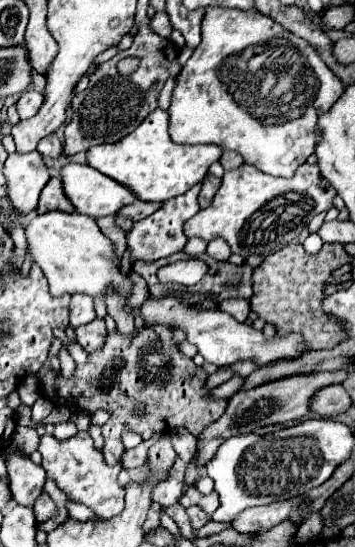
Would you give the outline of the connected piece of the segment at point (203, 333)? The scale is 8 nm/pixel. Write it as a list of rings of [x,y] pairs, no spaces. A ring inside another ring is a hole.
[[[148,296],[142,306],[142,320],[148,324],[170,324],[172,328],[182,328],[186,332],[186,340],[198,348],[198,352],[204,356],[206,362],[212,362],[216,366],[230,366],[240,360],[252,360],[258,368],[276,364],[280,360],[296,360],[306,350],[306,342],[302,334],[288,334],[280,336],[274,334],[272,338],[266,338],[262,330],[256,330],[248,324],[236,322],[230,314],[222,310],[198,310],[194,306],[186,306],[176,296],[164,296],[164,298],[152,298]]]

